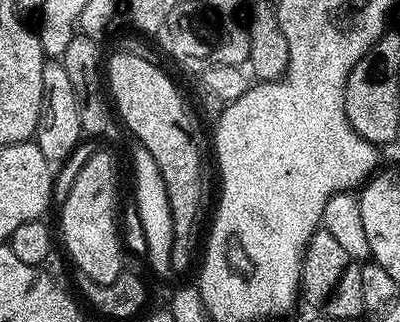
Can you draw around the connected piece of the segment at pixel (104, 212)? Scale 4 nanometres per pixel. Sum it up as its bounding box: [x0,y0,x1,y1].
[59,151,124,283]

